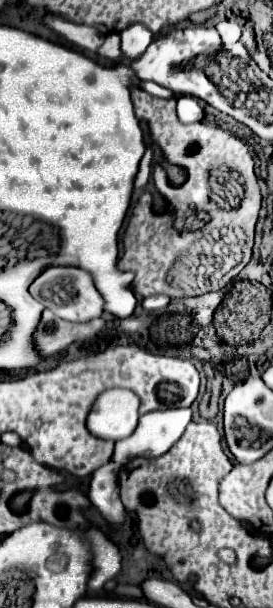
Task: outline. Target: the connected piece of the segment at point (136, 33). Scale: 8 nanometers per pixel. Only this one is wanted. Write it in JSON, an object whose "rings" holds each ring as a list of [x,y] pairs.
{"rings":[[[135,23],[125,33],[125,51],[145,51],[151,41],[153,33],[143,23]]]}

